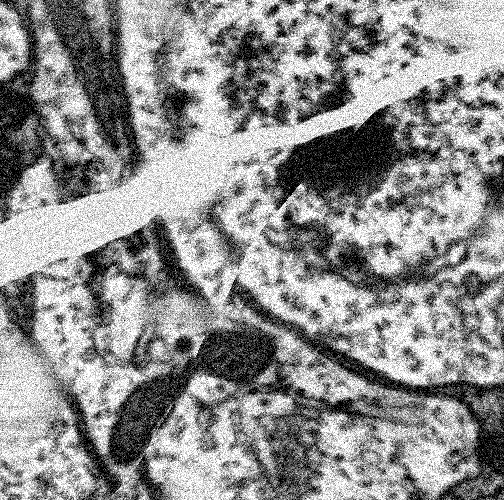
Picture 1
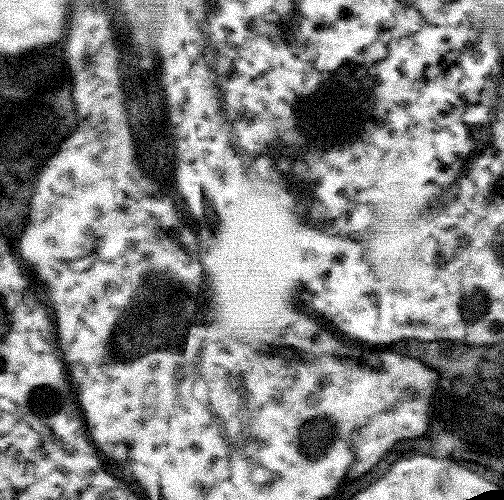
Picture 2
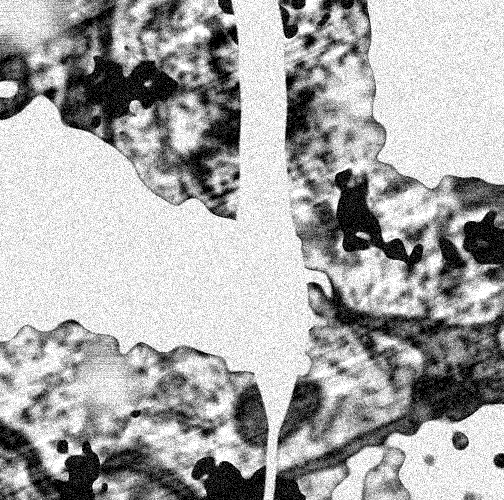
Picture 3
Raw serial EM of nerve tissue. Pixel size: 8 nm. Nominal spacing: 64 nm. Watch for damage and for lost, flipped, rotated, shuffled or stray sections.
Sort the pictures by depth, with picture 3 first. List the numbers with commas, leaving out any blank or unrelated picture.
3, 2, 1

